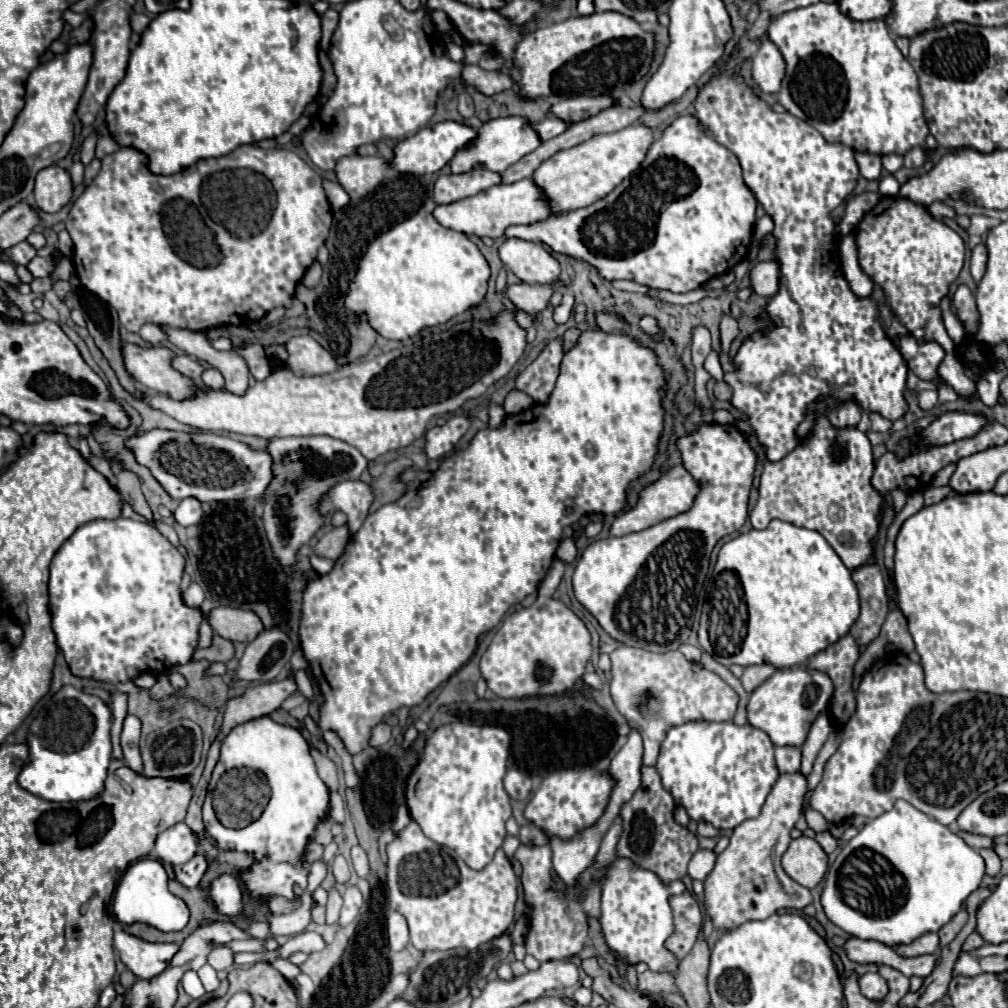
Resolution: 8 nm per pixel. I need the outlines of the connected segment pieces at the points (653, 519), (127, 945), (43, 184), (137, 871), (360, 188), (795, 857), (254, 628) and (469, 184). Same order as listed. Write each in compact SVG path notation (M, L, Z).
M676 465L672 467L670 471L666 471L666 475L662 475L662 479L658 479L654 485L646 487L642 493L640 493L640 501L636 507L632 507L630 511L624 511L620 513L612 527L610 527L610 533L620 537L620 535L628 535L628 533L634 533L634 531L642 531L642 529L648 529L668 517L676 517L684 511L688 511L692 507L692 501L696 499L696 495L700 493L700 483L682 467L682 465Z
M126 931L114 933L114 949L138 979L158 977L168 967L178 947L176 943L148 943Z
M50 165L36 175L34 199L40 211L46 211L46 213L60 211L70 201L72 191L74 191L74 185L72 185L70 173L58 165Z
M140 859L134 865L130 865L120 879L116 893L114 893L114 903L112 911L116 919L124 925L132 923L144 923L152 925L164 933L168 931L180 931L188 923L188 907L184 905L182 899L174 897L168 887L166 887L166 871L160 861L154 859Z
M342 157L336 161L336 181L350 195L350 199L362 199L374 191L388 171L384 157Z
M802 835L790 843L782 857L782 867L796 883L812 889L822 881L828 869L828 857L814 839Z
M214 607L208 613L208 623L220 637L242 643L254 641L256 635L264 629L256 613L234 607Z
M474 169L462 175L442 175L434 185L434 199L436 203L452 203L498 183L500 173L492 173L488 169Z

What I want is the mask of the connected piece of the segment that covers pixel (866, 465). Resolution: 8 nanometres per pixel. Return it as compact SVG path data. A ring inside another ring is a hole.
M822 403L810 405L808 417L798 427L798 435L806 439L804 445L798 445L792 453L788 453L782 461L766 461L762 475L760 475L760 499L750 513L750 521L754 529L764 529L772 519L788 521L798 527L814 529L822 533L822 537L832 545L838 553L842 563L852 569L852 579L860 593L860 615L852 625L850 633L858 641L858 645L868 645L872 639L878 637L880 627L888 615L888 595L886 595L886 581L880 565L872 559L872 537L878 533L878 513L882 509L882 497L874 491L870 477L874 473L874 459L872 459L872 445L864 433L856 427L834 429L826 417L826 409Z

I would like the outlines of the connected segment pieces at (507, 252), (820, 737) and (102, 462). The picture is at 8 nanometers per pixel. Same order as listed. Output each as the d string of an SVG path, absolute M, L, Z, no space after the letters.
M504 239L498 247L502 263L524 283L548 285L560 275L560 265L554 255L540 243L522 239Z
M822 713L822 715L812 723L810 733L808 733L808 737L806 737L806 743L804 743L804 747L802 747L802 769L800 769L800 773L802 773L804 777L808 777L808 775L812 773L812 763L814 763L818 751L822 749L824 741L828 739L830 731L832 731L830 719L828 719L826 713Z
M90 453L90 463L92 463L100 473L104 473L104 475L116 485L116 477L114 477L114 473L110 471L110 463L108 463L104 457L96 457L96 455Z

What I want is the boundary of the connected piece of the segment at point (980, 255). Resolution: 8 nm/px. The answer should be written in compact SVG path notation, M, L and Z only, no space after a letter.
M977 245L971 252L970 272L974 281L978 283L986 271L988 252L985 245Z

